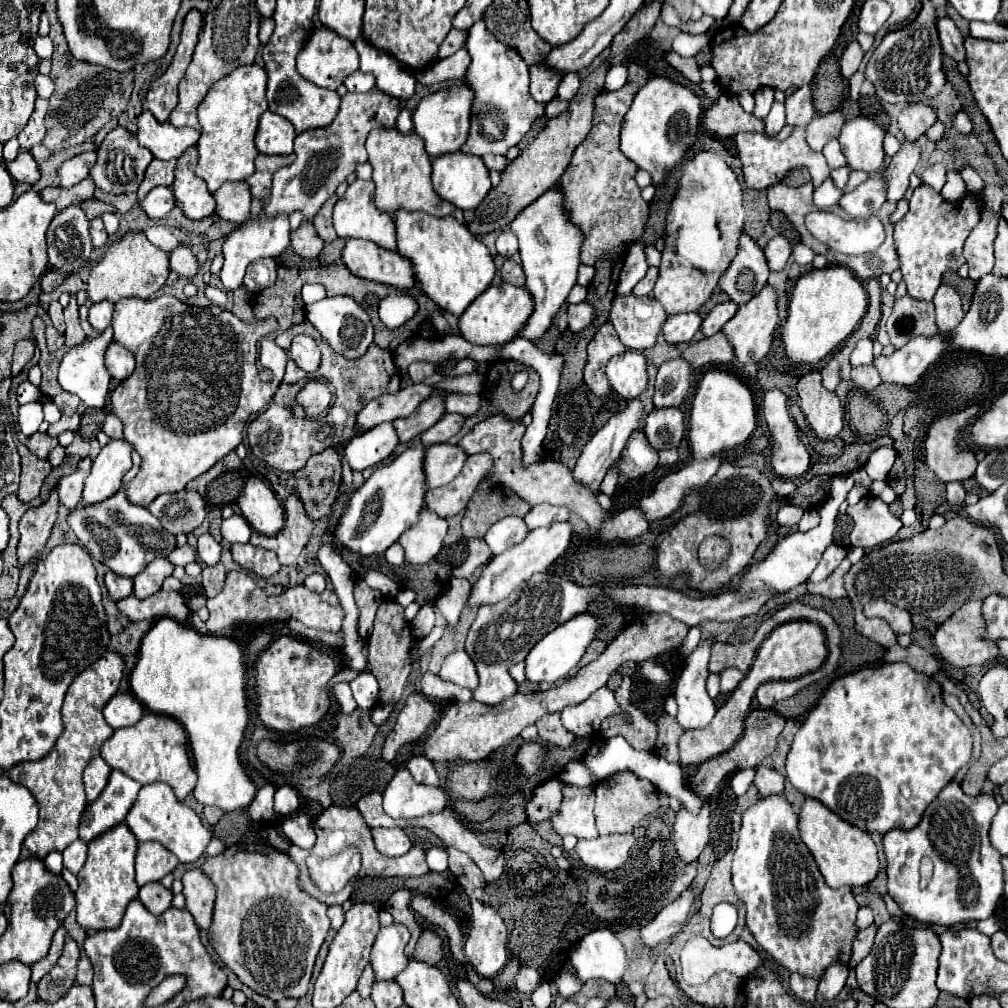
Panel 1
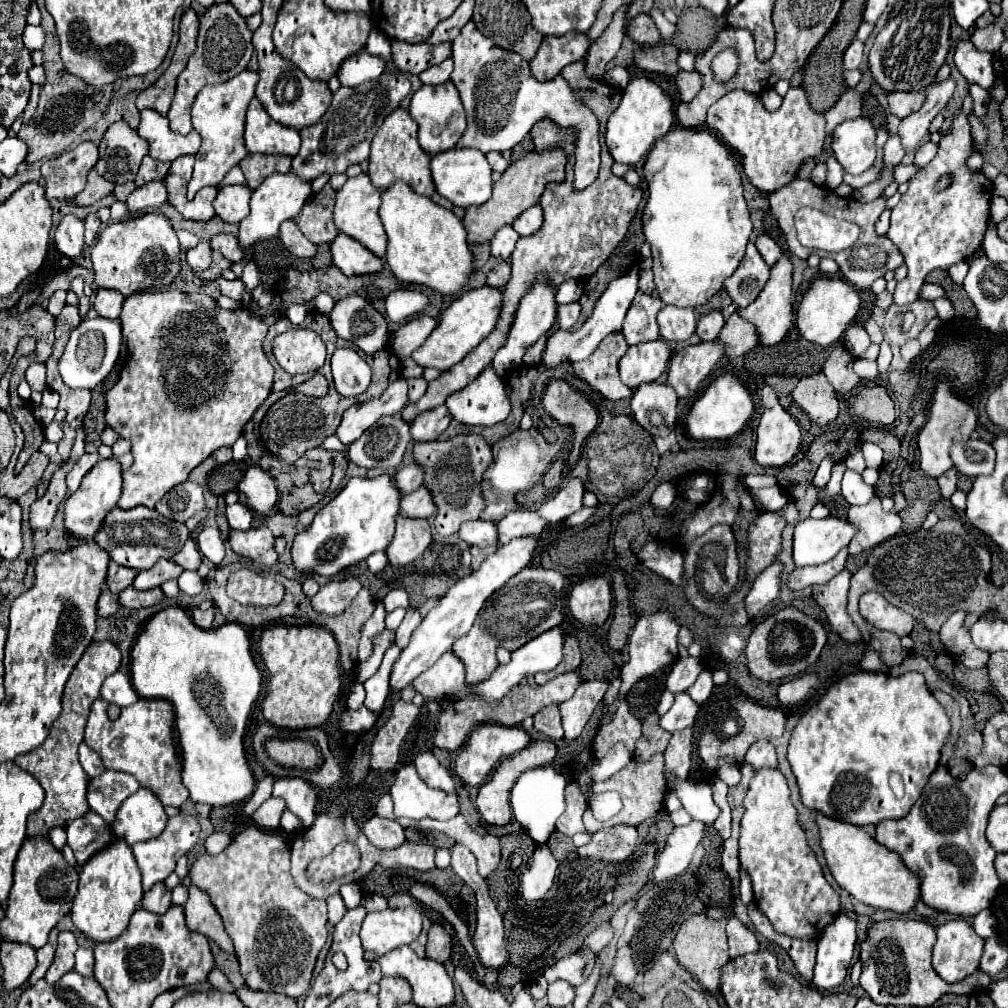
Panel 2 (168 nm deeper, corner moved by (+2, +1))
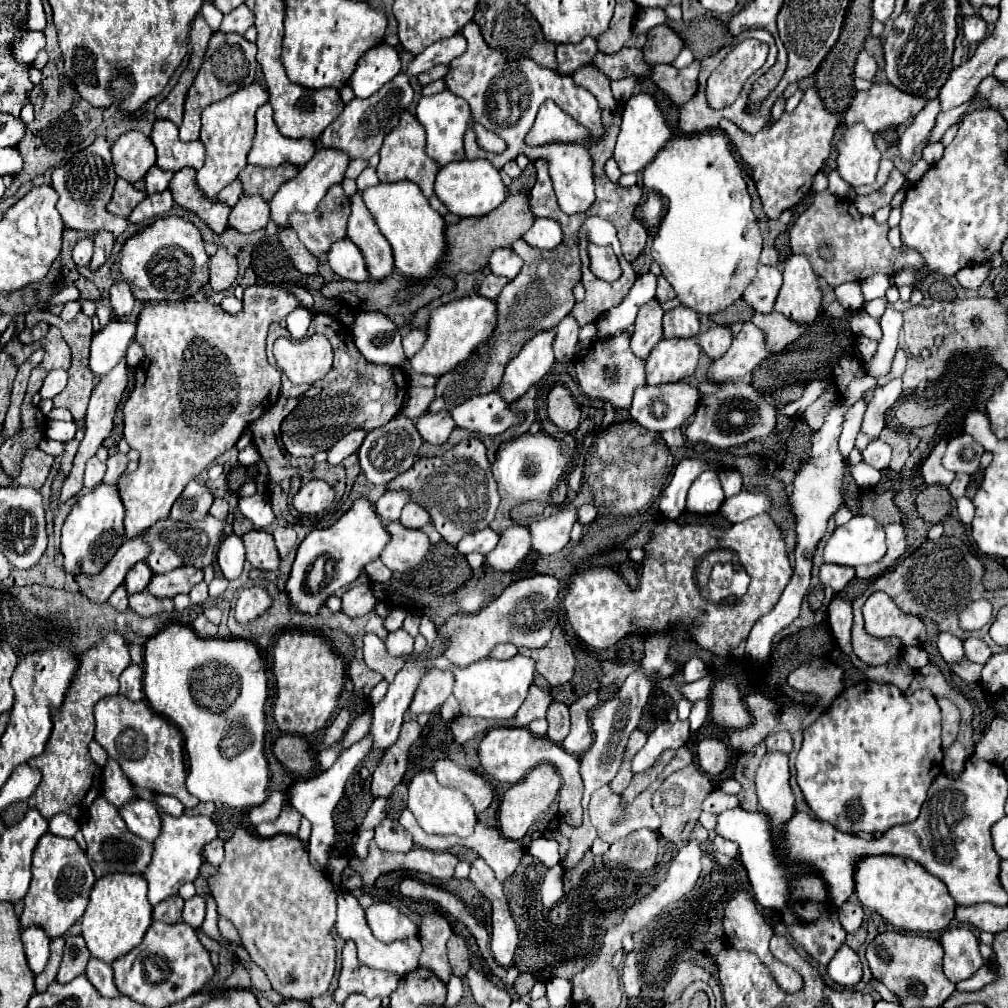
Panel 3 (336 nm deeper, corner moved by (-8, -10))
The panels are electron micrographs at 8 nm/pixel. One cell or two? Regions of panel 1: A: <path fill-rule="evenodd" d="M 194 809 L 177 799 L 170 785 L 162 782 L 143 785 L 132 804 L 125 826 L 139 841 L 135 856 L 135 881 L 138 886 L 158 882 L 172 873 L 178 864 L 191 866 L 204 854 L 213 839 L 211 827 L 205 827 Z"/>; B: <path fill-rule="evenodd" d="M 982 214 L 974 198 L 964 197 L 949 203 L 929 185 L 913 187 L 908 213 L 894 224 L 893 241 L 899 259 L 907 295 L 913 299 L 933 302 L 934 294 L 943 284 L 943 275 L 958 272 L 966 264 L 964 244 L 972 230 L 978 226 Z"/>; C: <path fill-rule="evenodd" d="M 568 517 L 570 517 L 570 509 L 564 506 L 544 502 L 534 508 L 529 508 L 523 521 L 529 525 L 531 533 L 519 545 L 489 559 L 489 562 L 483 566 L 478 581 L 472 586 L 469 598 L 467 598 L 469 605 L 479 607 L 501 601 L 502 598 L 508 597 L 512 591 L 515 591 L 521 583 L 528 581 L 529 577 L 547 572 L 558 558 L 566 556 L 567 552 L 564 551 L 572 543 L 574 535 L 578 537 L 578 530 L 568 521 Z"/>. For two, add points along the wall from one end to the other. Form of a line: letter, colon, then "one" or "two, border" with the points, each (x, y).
A: two, border (139, 842), (157, 841), (163, 844), (179, 862)
B: one
C: two, border (567, 521), (556, 521), (531, 530)

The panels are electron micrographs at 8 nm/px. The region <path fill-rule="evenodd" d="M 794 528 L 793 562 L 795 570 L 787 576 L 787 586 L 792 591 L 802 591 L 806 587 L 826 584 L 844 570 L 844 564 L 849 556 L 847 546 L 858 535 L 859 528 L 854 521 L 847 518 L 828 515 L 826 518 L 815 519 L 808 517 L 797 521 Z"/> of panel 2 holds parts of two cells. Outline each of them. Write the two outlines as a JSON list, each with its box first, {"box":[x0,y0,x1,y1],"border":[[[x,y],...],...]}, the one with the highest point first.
[{"box":[793,515,859,568],"border":[[[835,515],[821,519],[800,519],[795,526],[793,562],[800,568],[833,560],[859,532],[854,521]]]},{"box":[787,548,849,591],"border":[[[843,548],[842,551],[825,564],[810,565],[806,567],[796,567],[791,574],[787,576],[787,586],[792,591],[802,591],[806,587],[826,584],[826,581],[832,579],[844,570],[844,564],[849,556],[849,550]]]}]

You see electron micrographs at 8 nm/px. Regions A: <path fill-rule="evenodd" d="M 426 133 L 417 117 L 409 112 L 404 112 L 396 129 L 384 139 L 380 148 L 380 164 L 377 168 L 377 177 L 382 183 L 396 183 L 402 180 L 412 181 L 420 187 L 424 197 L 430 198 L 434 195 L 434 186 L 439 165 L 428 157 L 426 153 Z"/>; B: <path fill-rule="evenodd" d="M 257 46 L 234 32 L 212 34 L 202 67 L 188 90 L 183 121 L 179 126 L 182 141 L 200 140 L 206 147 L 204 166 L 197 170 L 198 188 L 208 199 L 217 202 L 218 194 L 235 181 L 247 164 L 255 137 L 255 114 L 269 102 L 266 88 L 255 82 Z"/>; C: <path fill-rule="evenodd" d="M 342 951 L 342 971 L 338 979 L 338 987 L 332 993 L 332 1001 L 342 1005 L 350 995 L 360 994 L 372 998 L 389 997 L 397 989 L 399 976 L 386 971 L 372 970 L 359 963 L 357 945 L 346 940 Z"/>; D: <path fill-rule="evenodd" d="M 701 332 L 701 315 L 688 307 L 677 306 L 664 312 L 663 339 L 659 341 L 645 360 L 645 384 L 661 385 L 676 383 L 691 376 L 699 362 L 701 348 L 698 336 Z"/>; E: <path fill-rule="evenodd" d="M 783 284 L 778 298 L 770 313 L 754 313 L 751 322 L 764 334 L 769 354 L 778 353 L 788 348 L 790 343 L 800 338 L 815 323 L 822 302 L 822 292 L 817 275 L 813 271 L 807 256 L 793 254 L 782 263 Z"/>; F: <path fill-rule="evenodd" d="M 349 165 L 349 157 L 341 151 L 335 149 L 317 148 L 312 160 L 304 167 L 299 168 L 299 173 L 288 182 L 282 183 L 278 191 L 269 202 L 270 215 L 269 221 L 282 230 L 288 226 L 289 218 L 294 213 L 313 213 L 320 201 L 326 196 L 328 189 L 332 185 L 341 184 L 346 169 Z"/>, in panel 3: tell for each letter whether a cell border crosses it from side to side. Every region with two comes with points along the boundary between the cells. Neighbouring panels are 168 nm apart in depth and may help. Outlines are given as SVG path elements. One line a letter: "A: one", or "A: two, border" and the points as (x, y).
A: one
B: two, border (254, 82), (252, 81), (228, 96), (208, 104), (202, 110), (200, 113), (199, 139)
C: one
D: two, border (663, 338), (680, 338), (697, 338)
E: two, border (772, 310), (776, 310), (807, 329)
F: one

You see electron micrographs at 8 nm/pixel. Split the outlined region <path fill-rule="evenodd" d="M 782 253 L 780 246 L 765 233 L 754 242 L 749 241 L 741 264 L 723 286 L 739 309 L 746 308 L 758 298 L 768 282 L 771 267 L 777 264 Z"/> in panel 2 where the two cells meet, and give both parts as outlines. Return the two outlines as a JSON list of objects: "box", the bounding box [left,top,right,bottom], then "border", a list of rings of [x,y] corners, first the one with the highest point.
[{"box":[753,233,783,267],"border":[[[765,233],[756,237],[753,243],[756,245],[756,249],[760,252],[764,262],[768,264],[768,267],[772,267],[774,264],[777,264],[779,257],[782,257],[783,250],[781,250],[778,244],[776,244],[773,238],[765,235]]]},{"box":[723,241,771,309],"border":[[[749,241],[741,264],[733,276],[727,278],[723,289],[726,289],[739,309],[746,308],[758,298],[758,294],[768,282],[770,272],[771,267],[764,262],[756,245]]]}]

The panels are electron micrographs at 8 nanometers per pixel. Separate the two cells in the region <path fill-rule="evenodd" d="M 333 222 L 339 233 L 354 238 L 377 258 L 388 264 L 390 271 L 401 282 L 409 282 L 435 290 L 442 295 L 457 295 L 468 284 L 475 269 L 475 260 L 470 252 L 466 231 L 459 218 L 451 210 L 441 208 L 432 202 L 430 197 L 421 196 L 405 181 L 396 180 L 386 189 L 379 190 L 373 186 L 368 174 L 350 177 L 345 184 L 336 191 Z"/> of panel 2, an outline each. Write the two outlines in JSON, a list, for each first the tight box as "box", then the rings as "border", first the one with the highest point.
[{"box":[333,174,387,259],"border":[[[368,174],[350,177],[345,184],[336,191],[333,222],[339,233],[354,238],[377,258],[385,259],[387,253],[387,234],[378,214],[381,191],[373,186]]]},{"box":[378,180,475,296],"border":[[[396,180],[386,189],[381,190],[380,200],[378,214],[387,234],[387,253],[384,264],[389,265],[394,276],[404,283],[409,282],[431,288],[441,296],[459,294],[468,284],[475,269],[475,260],[470,252],[471,245],[467,242],[466,231],[461,220],[451,210],[441,208],[432,202],[430,197],[414,192],[414,189],[402,180]]]}]

